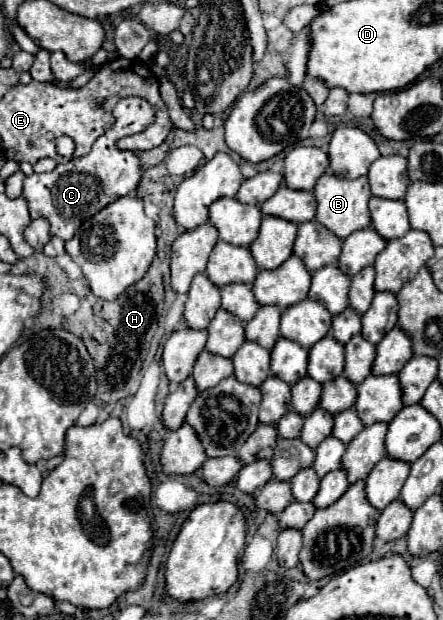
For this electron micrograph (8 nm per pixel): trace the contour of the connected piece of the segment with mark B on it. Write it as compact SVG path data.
M327 170L317 180L313 194L317 198L317 216L315 216L315 220L321 226L325 226L329 232L333 232L337 238L343 240L349 234L371 226L371 216L369 216L369 208L367 208L371 192L369 192L367 176L361 176L357 180L345 180L345 178L337 178L335 174L331 174Z

